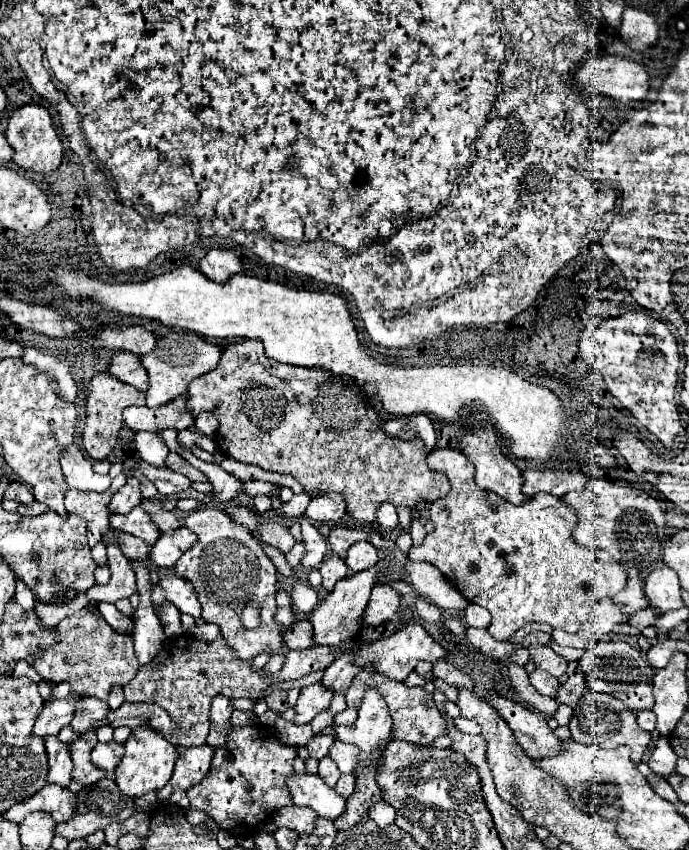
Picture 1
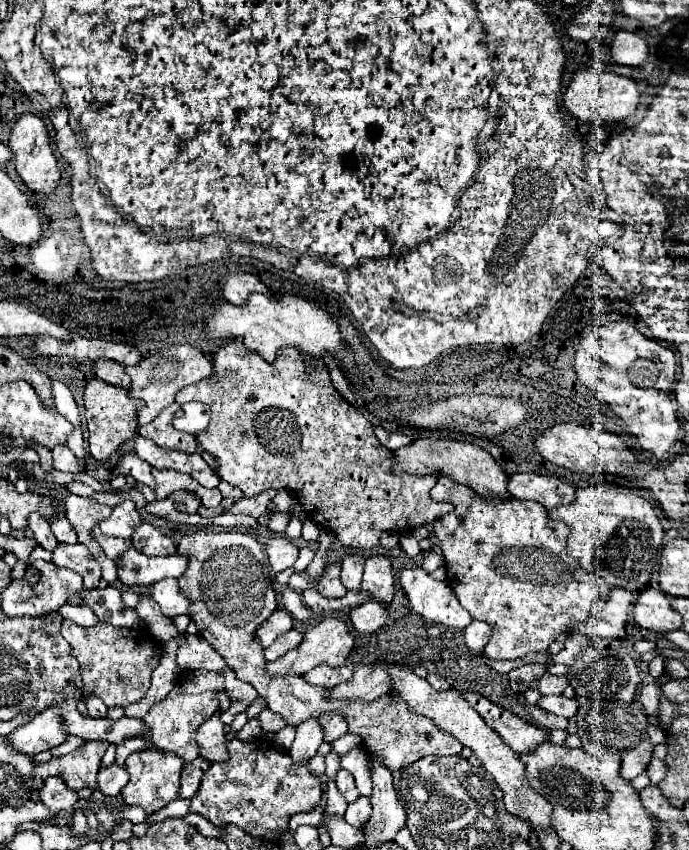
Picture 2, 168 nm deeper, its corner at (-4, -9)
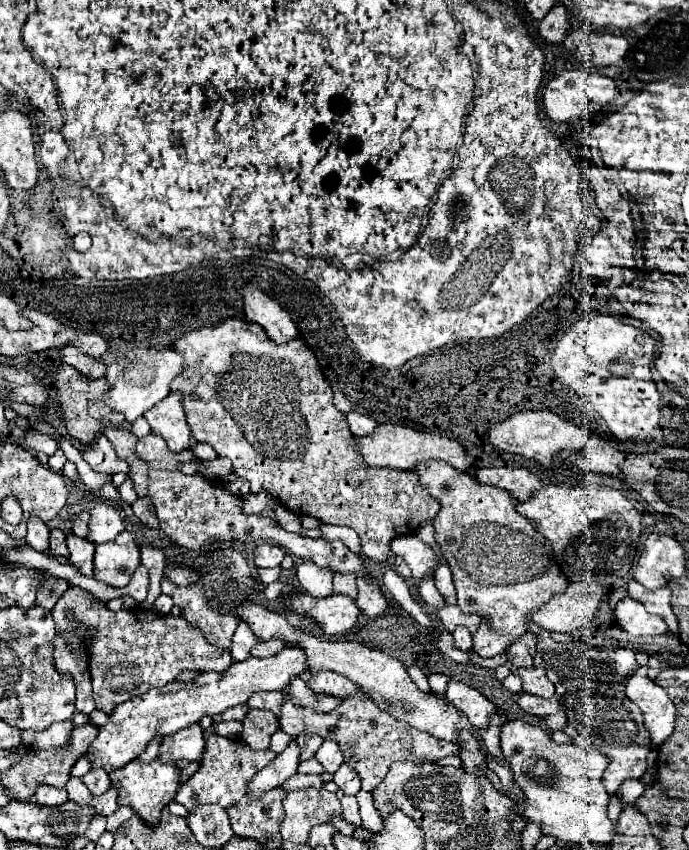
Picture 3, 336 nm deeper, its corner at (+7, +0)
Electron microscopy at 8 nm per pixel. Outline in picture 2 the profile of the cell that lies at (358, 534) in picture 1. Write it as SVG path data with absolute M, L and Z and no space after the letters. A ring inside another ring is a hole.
M345 554L341 560L341 580L347 590L359 590L361 588L361 576L363 576L363 562L365 558L361 554Z

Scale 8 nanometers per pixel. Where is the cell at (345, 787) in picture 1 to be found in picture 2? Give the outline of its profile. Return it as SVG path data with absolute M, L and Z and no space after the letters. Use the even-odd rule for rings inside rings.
M359 796L355 802L351 802L351 804L347 806L345 820L347 820L349 824L353 824L355 828L361 828L361 826L367 822L369 814L371 814L371 802L367 800L367 796Z

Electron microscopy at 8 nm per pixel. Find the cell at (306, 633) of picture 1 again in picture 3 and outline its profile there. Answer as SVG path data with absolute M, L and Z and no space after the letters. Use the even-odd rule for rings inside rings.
M272 639L270 643L258 643L258 645L254 645L254 649L250 651L250 655L252 657L272 657L272 655L276 655L282 649L284 649L284 643Z

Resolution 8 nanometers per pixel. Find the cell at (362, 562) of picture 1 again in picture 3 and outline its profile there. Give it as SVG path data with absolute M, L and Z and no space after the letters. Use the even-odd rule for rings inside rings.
M358 579L358 599L356 605L358 609L366 615L366 617L378 617L384 613L384 609L388 607L386 597L382 595L378 583L370 583L368 579Z

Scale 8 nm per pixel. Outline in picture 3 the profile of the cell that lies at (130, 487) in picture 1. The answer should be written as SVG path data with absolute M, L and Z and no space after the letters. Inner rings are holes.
M100 503L90 509L90 523L88 523L88 535L86 535L90 543L98 545L98 543L112 541L122 531L124 531L124 519L112 505Z

